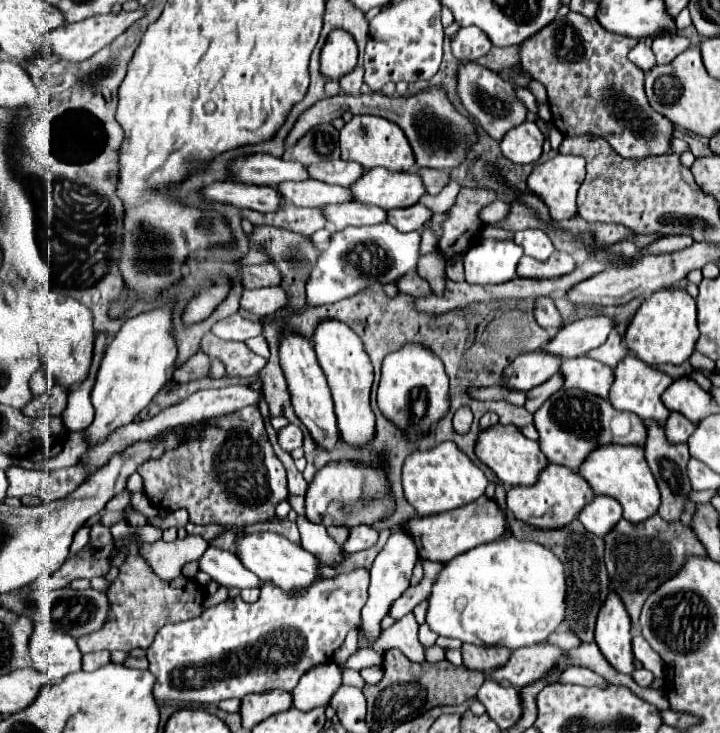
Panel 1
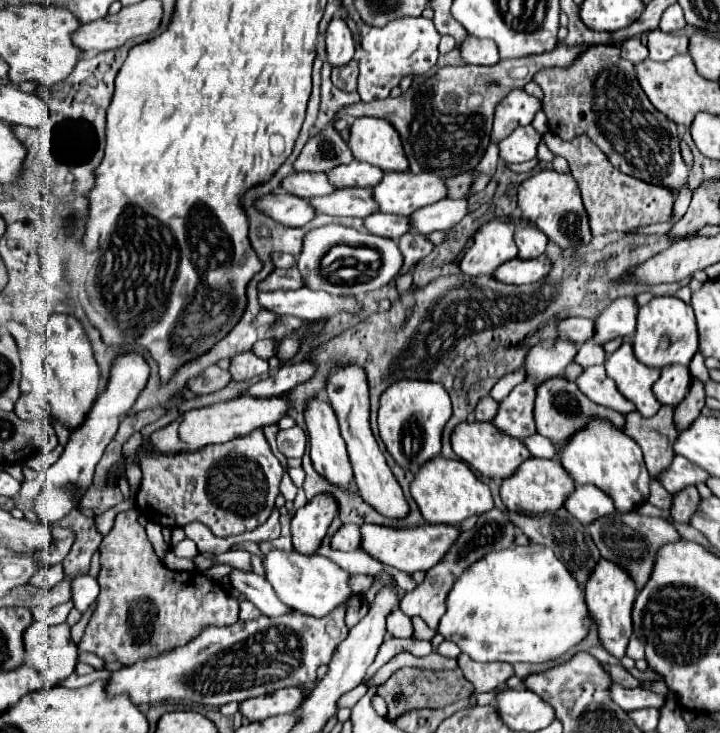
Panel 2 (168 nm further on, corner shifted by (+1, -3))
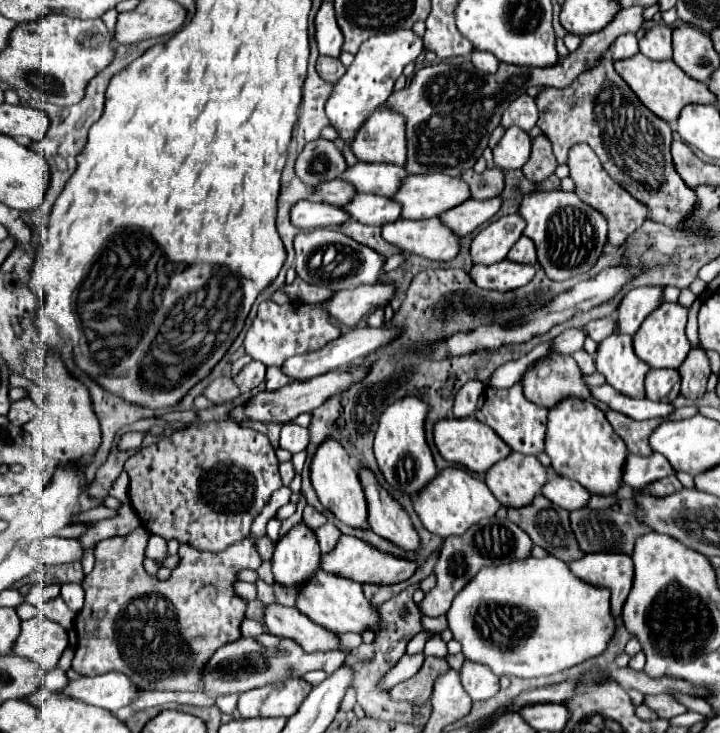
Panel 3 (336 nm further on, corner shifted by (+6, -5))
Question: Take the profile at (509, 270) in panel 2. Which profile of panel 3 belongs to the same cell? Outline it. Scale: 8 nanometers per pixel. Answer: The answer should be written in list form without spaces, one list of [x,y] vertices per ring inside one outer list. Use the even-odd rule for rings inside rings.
[[[500,261],[494,265],[474,265],[470,271],[470,277],[474,283],[482,289],[496,289],[496,291],[514,291],[518,287],[524,287],[532,277],[536,269],[534,265],[526,263],[514,263],[514,261]]]

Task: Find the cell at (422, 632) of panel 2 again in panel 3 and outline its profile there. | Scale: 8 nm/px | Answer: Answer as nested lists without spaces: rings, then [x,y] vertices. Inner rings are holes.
[[[422,617],[422,629],[428,633],[442,633],[446,629],[446,617]]]

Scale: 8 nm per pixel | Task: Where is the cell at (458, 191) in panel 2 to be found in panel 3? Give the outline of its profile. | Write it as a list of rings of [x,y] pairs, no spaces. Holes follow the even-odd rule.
[[[498,167],[486,169],[480,175],[470,169],[470,171],[466,171],[462,175],[462,181],[468,183],[472,199],[478,199],[478,201],[496,197],[502,191],[502,187],[504,187],[504,175],[502,175],[502,171]]]

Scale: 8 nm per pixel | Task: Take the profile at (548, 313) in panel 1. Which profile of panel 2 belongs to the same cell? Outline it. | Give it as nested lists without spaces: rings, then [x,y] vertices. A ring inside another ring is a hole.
[[[577,317],[565,319],[559,323],[559,333],[569,337],[571,341],[575,341],[577,345],[581,345],[595,335],[595,321],[593,319],[577,319]]]

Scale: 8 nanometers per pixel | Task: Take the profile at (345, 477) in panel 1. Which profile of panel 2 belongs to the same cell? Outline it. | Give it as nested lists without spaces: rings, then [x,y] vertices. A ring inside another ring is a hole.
[[[319,495],[301,507],[291,519],[293,551],[299,551],[301,555],[315,555],[333,517],[337,517],[337,503],[329,495]]]

